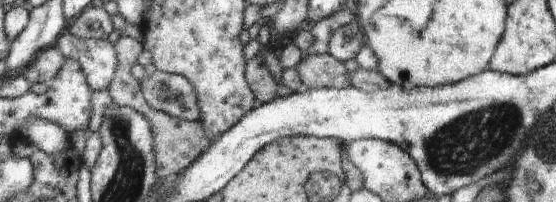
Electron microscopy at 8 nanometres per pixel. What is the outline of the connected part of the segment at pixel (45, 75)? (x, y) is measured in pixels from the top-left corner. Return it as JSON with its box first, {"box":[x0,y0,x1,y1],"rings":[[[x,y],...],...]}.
{"box":[20,45,68,84],"rings":[[[57,45],[48,48],[39,55],[37,62],[28,69],[25,69],[20,75],[30,81],[32,84],[40,82],[53,82],[60,76],[63,67],[67,64],[68,56]]]}

